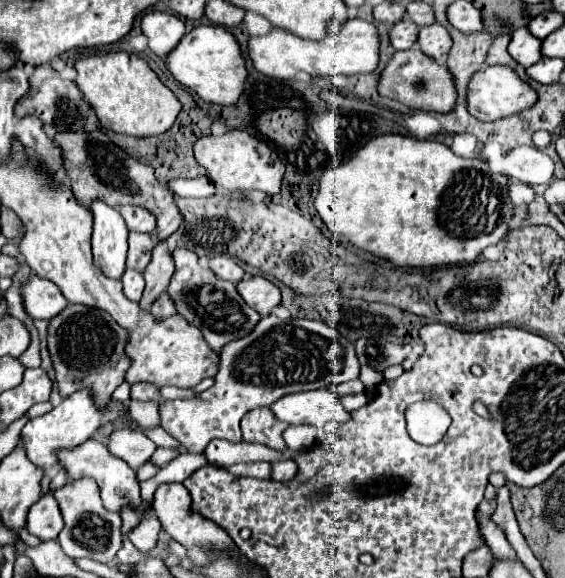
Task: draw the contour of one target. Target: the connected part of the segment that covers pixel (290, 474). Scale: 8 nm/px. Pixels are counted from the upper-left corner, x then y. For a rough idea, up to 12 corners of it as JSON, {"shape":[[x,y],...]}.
{"shape":[[275,462],[273,480],[289,482],[297,476],[295,462]]}

